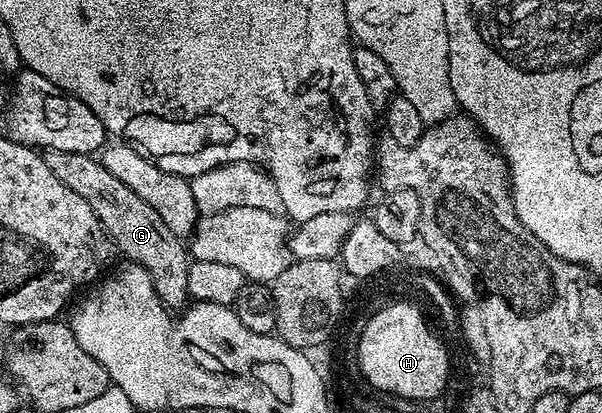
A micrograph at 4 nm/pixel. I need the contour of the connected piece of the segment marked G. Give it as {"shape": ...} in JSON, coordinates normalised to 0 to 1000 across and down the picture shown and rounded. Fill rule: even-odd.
{"shape":[[[81,370],[75,375],[80,407],[111,458],[131,467],[145,496],[164,525],[183,586],[213,625],[213,634],[239,649],[252,673],[254,697],[269,731],[284,753],[302,751],[314,729],[311,712],[312,651],[317,617],[306,581],[292,571],[261,511],[224,470],[203,438],[178,419],[174,402],[151,375],[111,375]]]}

